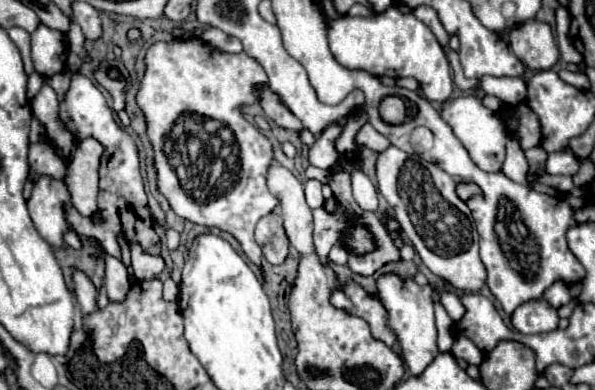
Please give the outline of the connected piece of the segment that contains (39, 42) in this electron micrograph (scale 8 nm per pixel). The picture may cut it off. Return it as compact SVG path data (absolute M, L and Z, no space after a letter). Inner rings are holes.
M43 24L31 34L31 56L35 70L43 76L51 76L65 68L63 52L67 50L67 36L51 30Z

